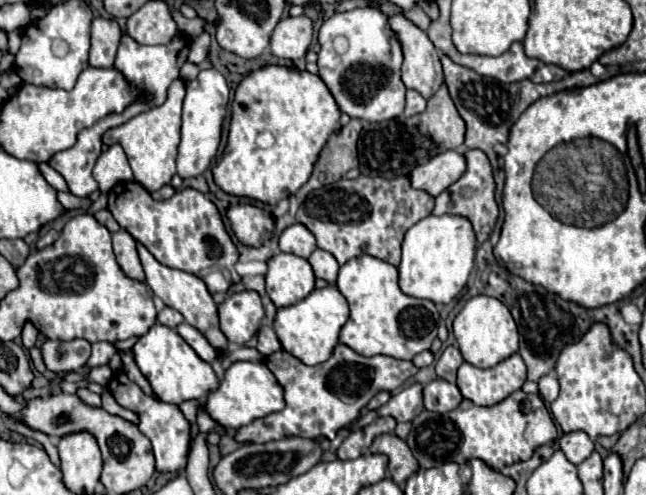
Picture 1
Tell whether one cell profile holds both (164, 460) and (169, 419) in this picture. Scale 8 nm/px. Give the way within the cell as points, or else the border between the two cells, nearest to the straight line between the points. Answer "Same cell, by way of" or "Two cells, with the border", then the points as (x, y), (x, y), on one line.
Same cell, by way of (173, 441)

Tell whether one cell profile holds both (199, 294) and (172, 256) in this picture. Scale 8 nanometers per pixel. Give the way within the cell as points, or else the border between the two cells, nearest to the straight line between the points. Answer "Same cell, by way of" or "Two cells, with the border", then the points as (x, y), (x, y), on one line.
Two cells, with the border (138, 244), (144, 245), (159, 263), (200, 277), (212, 294)

